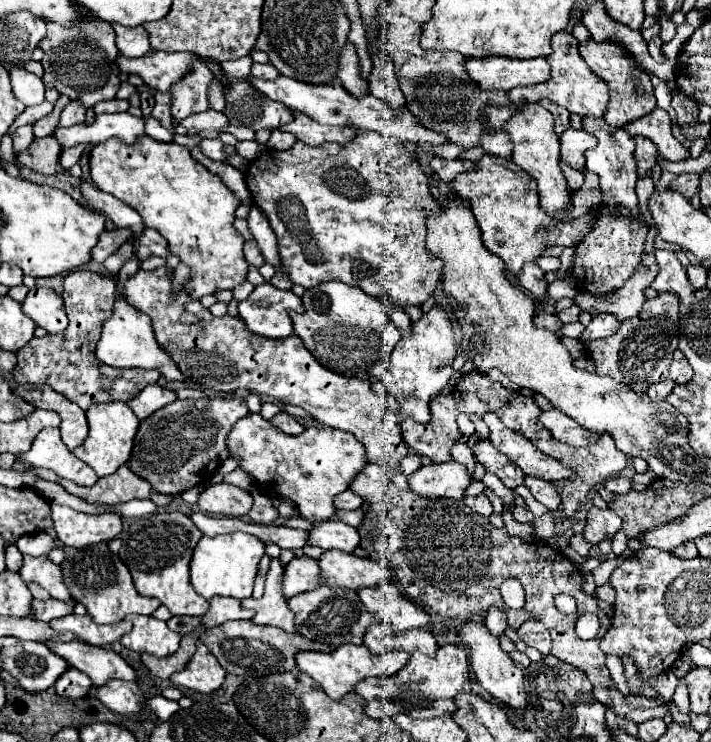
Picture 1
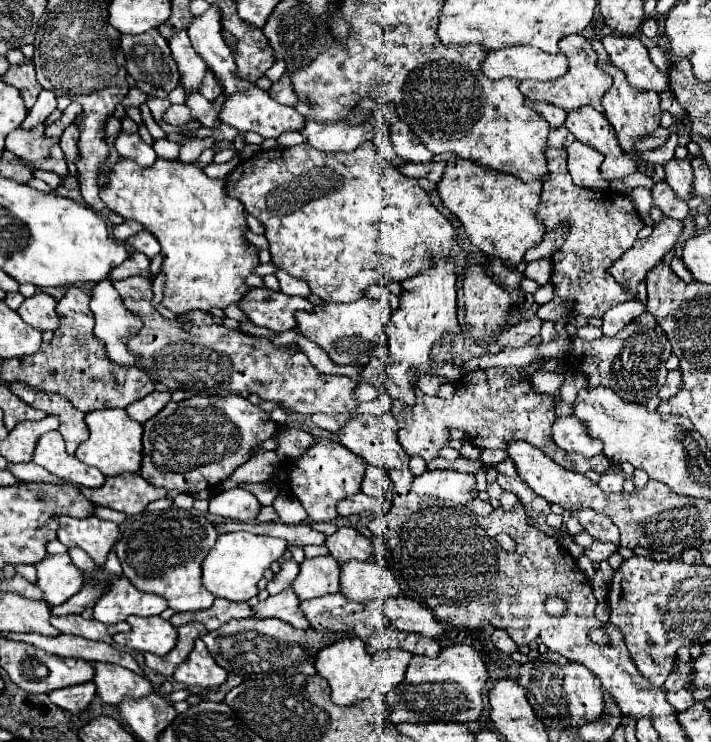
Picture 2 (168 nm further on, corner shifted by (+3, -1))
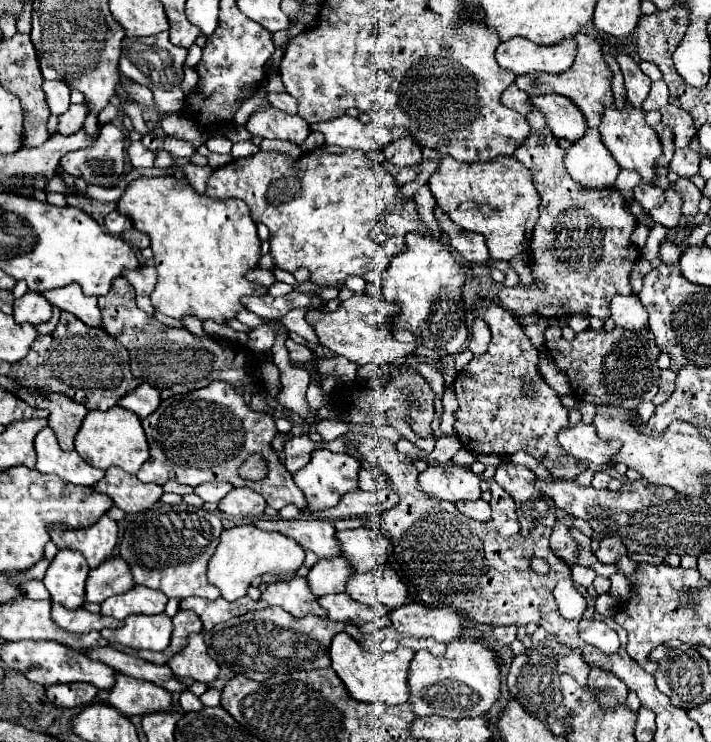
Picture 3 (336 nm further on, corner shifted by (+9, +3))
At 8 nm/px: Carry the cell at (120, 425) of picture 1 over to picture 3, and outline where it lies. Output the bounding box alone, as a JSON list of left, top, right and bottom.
[75,406,149,474]

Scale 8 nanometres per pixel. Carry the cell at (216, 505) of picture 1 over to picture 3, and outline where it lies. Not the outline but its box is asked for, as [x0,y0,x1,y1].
[219,488,265,518]

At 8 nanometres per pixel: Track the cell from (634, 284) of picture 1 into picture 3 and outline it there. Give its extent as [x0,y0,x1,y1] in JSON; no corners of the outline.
[649,188,681,228]

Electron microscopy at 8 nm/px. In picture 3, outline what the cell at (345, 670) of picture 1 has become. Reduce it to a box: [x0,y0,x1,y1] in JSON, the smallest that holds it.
[331,632,413,704]

